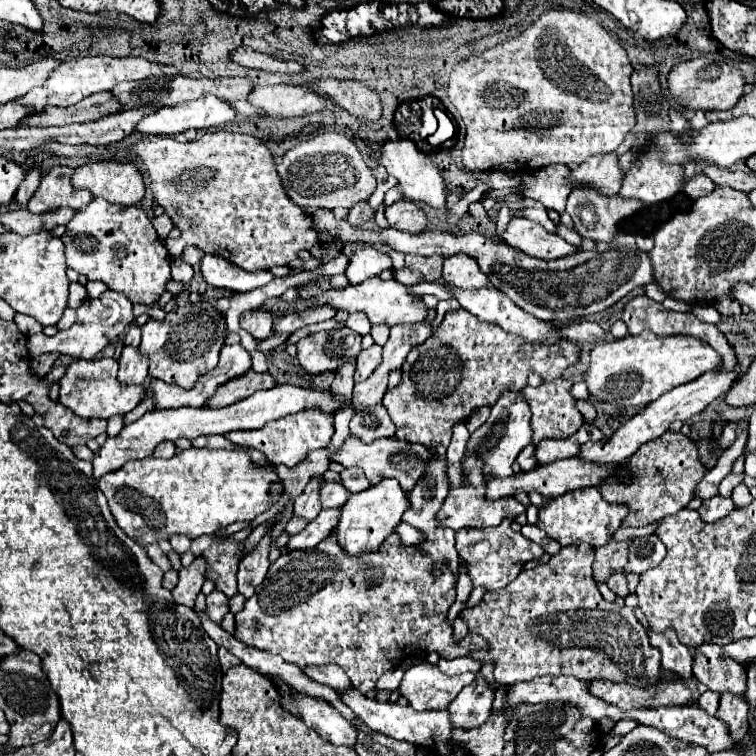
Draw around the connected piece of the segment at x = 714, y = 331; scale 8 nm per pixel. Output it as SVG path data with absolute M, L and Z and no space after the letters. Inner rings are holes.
M646 295L636 297L632 301L628 301L624 313L622 313L622 321L628 325L628 333L630 335L638 335L642 331L652 331L656 335L688 335L688 337L696 337L702 343L708 343L710 347L714 347L718 351L720 359L720 371L732 371L738 365L738 357L734 353L734 347L728 343L726 335L716 327L716 325L708 325L702 323L700 319L696 319L692 313L676 313L676 311L668 311L662 307L662 303L648 299Z

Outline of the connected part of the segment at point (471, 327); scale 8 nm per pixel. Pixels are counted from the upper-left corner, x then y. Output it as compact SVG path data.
M466 309L448 311L434 333L422 345L412 347L402 365L402 381L396 387L386 389L382 403L396 425L398 439L420 443L424 447L448 447L452 427L460 421L466 421L472 411L480 407L492 407L504 391L520 391L522 387L526 387L530 371L536 371L544 381L562 377L564 369L578 361L578 351L580 349L566 339L558 343L558 347L530 347L530 343L522 343L522 339L506 335L506 331L502 331L500 327L478 321Z

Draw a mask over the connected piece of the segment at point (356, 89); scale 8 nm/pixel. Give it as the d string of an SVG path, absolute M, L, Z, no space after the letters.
M332 76L316 80L319 93L326 93L336 105L352 113L362 121L376 121L380 117L382 105L376 91L356 83L352 79L337 79Z

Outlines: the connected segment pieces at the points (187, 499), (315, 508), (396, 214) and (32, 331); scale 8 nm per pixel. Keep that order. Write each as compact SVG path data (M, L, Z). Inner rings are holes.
M186 449L176 453L172 459L136 459L128 461L118 471L106 473L98 479L98 487L104 491L110 511L118 523L118 527L134 539L138 545L148 547L162 539L170 539L172 535L186 535L196 539L200 535L214 535L216 531L228 527L234 521L250 521L256 515L264 513L272 503L268 499L270 483L280 481L280 477L270 471L258 471L242 455L242 451L226 451L226 449Z
M322 477L312 479L312 481L306 485L304 493L294 499L294 515L304 517L308 523L314 521L314 519L318 517L320 509L322 509L320 503L318 503L318 481L320 481L320 479L322 479Z
M396 201L384 211L390 227L406 233L422 233L426 229L426 215L414 201Z
M16 313L16 319L14 319L14 323L18 325L18 329L24 333L24 335L36 335L36 333L40 333L42 331L42 325L34 319L34 317L30 317L30 315L22 315L22 313Z

